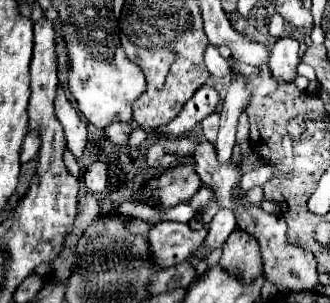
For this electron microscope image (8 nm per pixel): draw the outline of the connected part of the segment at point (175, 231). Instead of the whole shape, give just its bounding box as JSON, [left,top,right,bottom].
[148,195,219,268]

